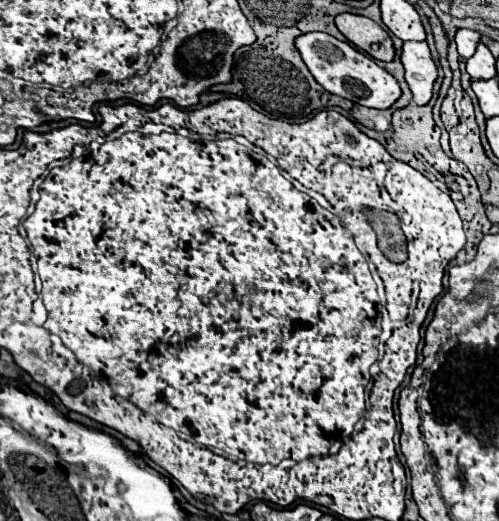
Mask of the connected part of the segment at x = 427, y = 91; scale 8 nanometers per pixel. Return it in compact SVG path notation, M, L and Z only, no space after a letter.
M405 41L401 51L401 63L405 67L405 81L413 93L415 105L427 105L437 79L437 67L431 59L425 41Z

